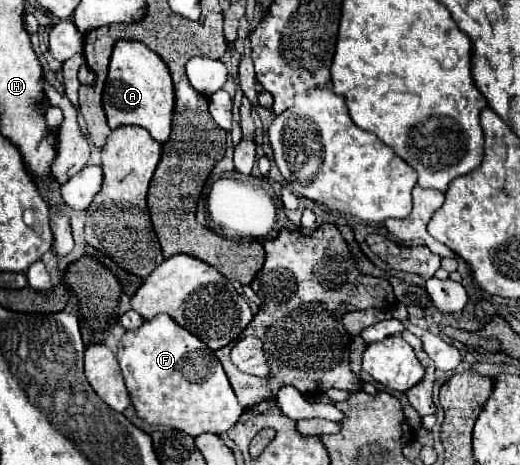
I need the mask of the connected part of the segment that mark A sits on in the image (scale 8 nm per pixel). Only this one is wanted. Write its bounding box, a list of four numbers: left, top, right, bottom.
[102,40,174,144]

